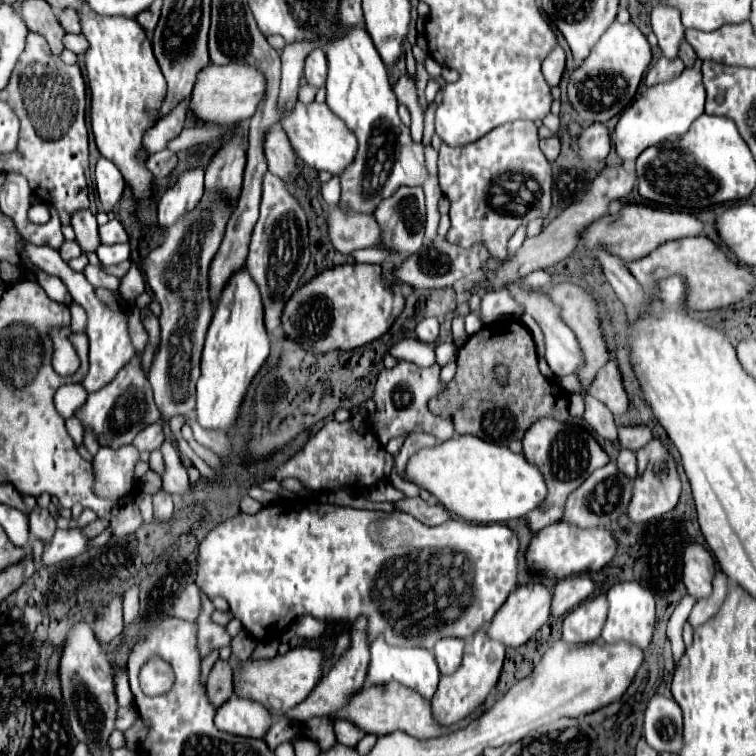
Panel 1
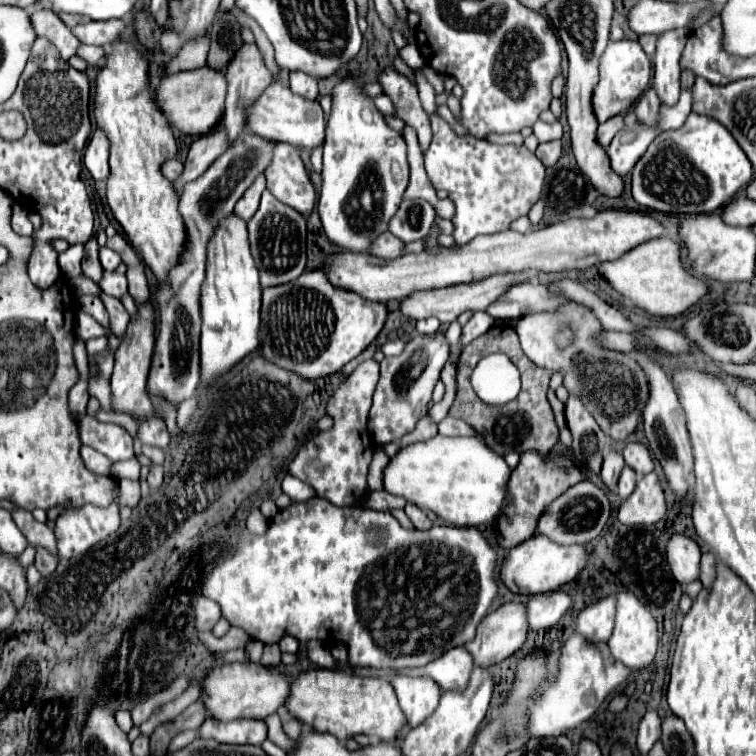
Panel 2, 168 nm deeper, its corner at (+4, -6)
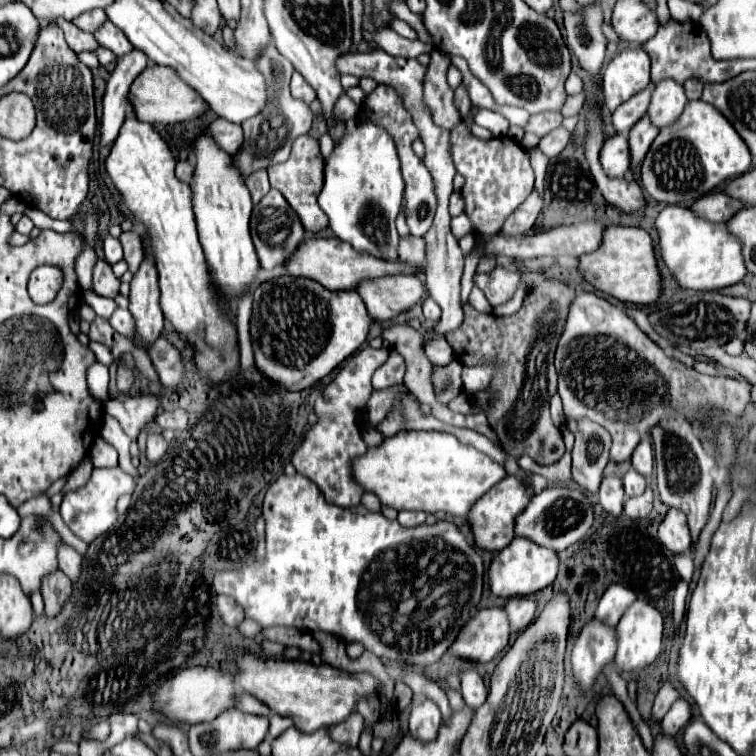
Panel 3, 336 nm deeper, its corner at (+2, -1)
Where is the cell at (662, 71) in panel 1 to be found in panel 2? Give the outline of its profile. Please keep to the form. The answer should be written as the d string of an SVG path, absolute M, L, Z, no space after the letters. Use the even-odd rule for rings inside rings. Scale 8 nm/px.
M648 88L640 100L636 102L634 106L634 112L636 112L636 118L644 124L652 124L654 118L658 118L658 108L660 108L660 98L656 94L654 88Z

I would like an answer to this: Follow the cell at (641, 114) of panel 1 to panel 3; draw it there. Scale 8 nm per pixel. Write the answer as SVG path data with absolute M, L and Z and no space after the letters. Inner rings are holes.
M614 135L602 145L600 165L608 177L624 177L624 173L630 169L628 139L624 135Z

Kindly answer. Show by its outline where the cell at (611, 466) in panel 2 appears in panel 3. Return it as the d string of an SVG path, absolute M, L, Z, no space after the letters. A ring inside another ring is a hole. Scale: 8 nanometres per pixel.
M604 477L602 479L602 485L600 485L598 501L600 501L602 509L608 515L612 515L612 517L618 519L622 515L622 505L624 505L622 479L618 479L618 477Z

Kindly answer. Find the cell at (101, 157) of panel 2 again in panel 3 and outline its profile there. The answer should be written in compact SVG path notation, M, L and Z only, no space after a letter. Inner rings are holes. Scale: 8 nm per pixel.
M140 49L130 51L128 55L122 55L116 63L116 69L112 77L108 79L106 95L104 95L104 113L102 113L102 129L100 129L100 141L102 145L112 143L118 137L120 125L124 123L124 113L128 105L128 89L132 81L150 65L150 59L146 53L140 53Z

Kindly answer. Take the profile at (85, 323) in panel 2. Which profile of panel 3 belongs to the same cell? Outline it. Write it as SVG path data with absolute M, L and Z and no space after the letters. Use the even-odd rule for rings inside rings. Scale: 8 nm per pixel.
M118 309L112 317L110 317L110 325L124 337L132 337L132 333L136 331L136 325L132 321L132 313L128 309Z

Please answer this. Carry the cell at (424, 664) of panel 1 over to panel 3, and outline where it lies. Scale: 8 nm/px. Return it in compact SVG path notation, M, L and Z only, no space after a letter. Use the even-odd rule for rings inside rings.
M414 701L408 711L408 733L412 733L412 737L420 737L420 741L432 741L440 729L440 721L442 717L434 701Z

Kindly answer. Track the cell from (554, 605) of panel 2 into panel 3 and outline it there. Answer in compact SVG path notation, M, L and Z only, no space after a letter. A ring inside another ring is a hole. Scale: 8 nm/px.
M514 597L504 605L508 613L508 621L512 625L512 633L524 631L536 619L536 601L530 597Z

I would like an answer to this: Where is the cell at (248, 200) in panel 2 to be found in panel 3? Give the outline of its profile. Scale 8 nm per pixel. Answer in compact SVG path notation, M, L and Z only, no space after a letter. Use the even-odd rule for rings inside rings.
M258 169L256 173L250 173L250 177L246 177L246 185L248 185L250 193L252 193L252 203L256 205L268 193L268 189L270 189L266 169L262 169L262 171Z

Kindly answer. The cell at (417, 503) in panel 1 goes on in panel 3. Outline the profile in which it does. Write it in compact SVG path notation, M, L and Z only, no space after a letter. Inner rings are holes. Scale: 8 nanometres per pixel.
M400 511L398 513L398 523L404 527L416 527L426 521L426 513L422 511Z

